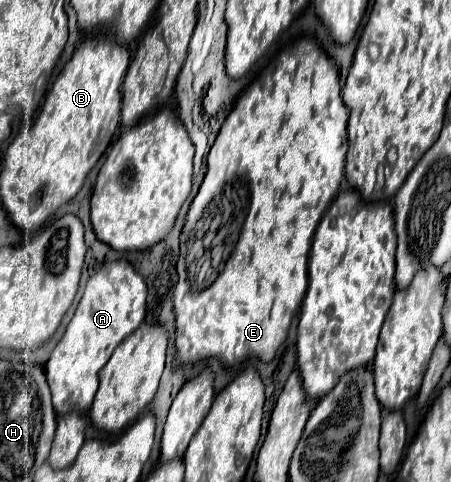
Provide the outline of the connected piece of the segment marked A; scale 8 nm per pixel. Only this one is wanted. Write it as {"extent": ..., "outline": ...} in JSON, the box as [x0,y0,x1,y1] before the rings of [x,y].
{"extent":[46,261,146,415],"outline":[[[114,261],[104,265],[96,275],[92,275],[88,279],[88,285],[84,289],[84,295],[76,307],[76,313],[72,317],[72,321],[66,327],[64,337],[60,339],[60,343],[56,345],[56,349],[52,351],[48,363],[46,363],[46,377],[48,377],[48,385],[52,391],[52,403],[58,415],[64,415],[64,411],[72,411],[72,409],[64,409],[66,403],[70,401],[70,397],[74,397],[76,391],[76,409],[78,411],[86,411],[90,409],[96,389],[98,389],[98,371],[104,367],[104,363],[110,359],[112,351],[120,345],[122,339],[126,339],[132,331],[136,331],[136,327],[140,327],[140,323],[146,317],[146,287],[144,287],[144,279],[140,273],[134,271],[134,267],[128,261]]]}

